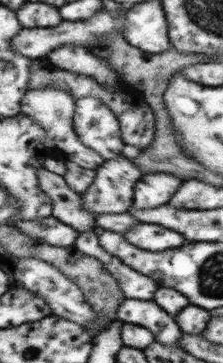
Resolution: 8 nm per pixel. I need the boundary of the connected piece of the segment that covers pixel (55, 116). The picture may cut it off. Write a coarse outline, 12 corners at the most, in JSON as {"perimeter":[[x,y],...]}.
{"perimeter":[[61,88],[29,89],[20,113],[45,129],[62,158],[96,170],[103,156],[74,129],[76,99]]}

